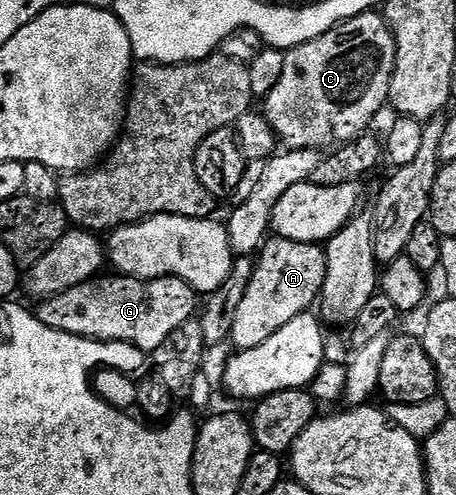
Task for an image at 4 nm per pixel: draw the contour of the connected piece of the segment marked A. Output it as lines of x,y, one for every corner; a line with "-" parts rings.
280,236
268,239
257,253
251,281
233,319
230,343
235,343
239,350
261,346
281,326
308,311
320,299
326,265
327,254
320,245
293,242

